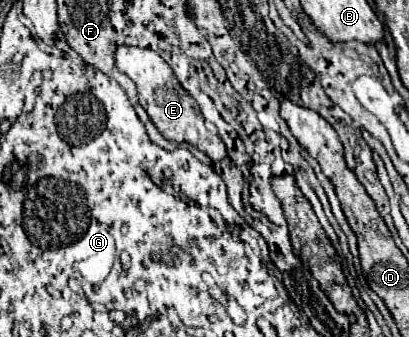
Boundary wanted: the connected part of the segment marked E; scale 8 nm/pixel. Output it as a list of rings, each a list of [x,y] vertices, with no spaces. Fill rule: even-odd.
[[[122,45],[116,51],[116,67],[136,83],[140,105],[150,115],[156,129],[168,141],[186,141],[186,143],[198,147],[200,151],[204,151],[212,161],[218,161],[218,159],[226,157],[224,141],[216,133],[206,129],[204,117],[200,113],[198,103],[190,97],[188,91],[182,89],[180,81],[174,75],[174,71],[170,69],[170,65],[158,53],[154,53],[150,49]]]

